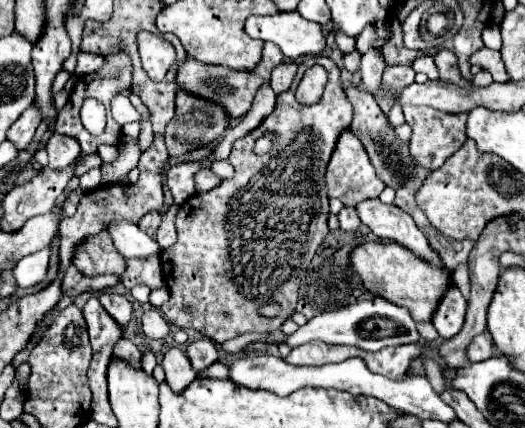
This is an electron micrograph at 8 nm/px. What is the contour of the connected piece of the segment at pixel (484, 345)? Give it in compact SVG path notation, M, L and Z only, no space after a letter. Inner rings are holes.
M485 334L475 336L475 338L473 338L473 344L469 344L469 352L467 352L469 360L471 360L471 362L483 362L483 360L491 358L491 356L493 356L491 346L493 346L493 342L491 342L491 338L487 338Z

